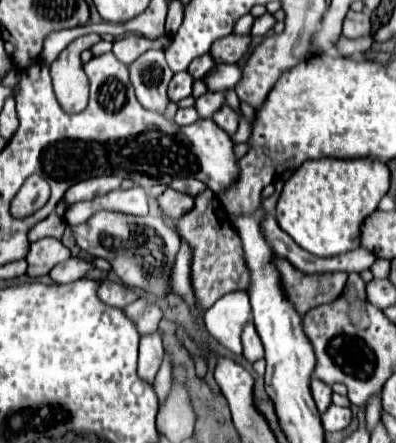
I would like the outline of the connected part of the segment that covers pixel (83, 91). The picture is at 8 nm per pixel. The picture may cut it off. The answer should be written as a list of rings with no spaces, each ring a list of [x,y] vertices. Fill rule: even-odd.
[[[87,34],[73,40],[59,58],[49,66],[53,88],[59,104],[67,112],[81,112],[89,100],[89,80],[81,66],[81,52],[97,44],[101,38],[97,34]]]

